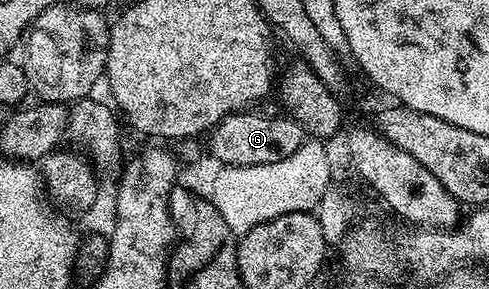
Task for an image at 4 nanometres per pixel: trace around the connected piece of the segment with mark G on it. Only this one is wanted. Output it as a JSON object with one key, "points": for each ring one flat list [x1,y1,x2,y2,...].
{"points":[[246,108,240,112,227,115,223,121,213,127,207,138,207,150,226,166,254,166,255,164,275,164,275,160,287,160,295,148,299,148,307,141,307,131,295,119,277,114,252,114,252,109]]}

